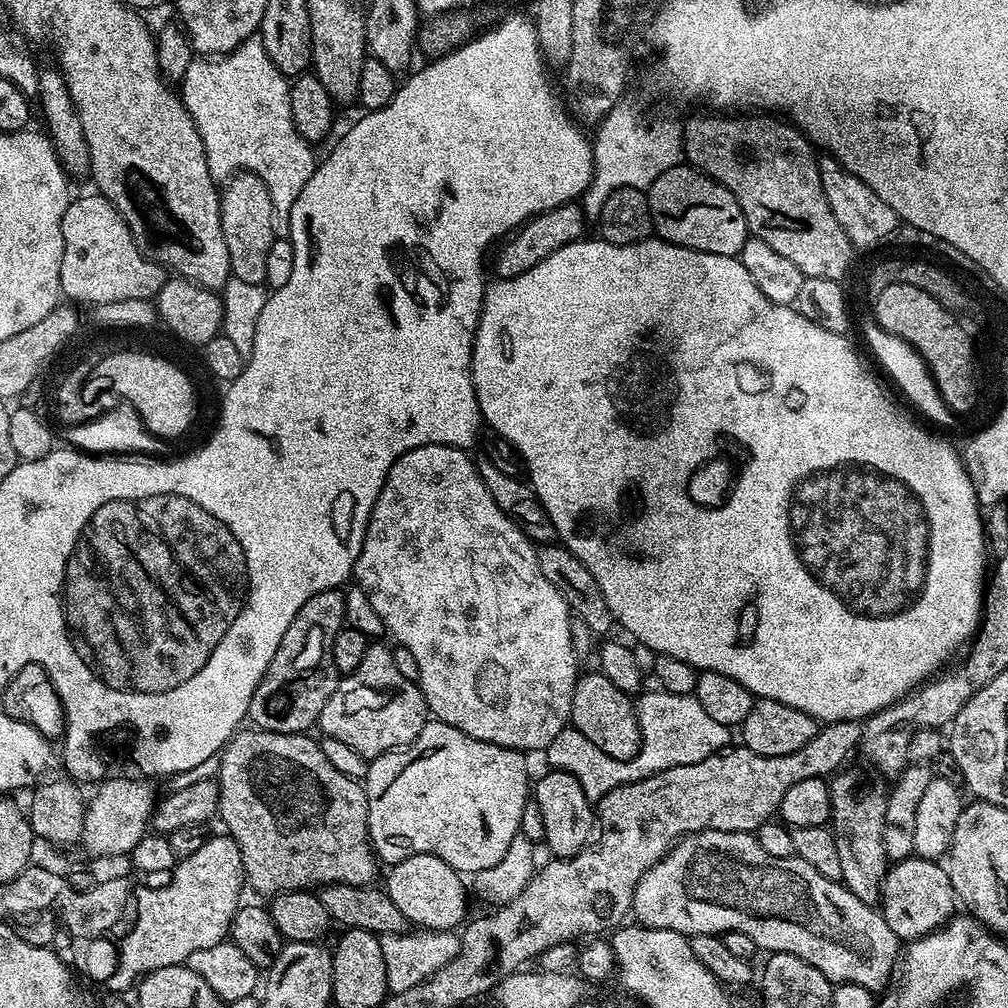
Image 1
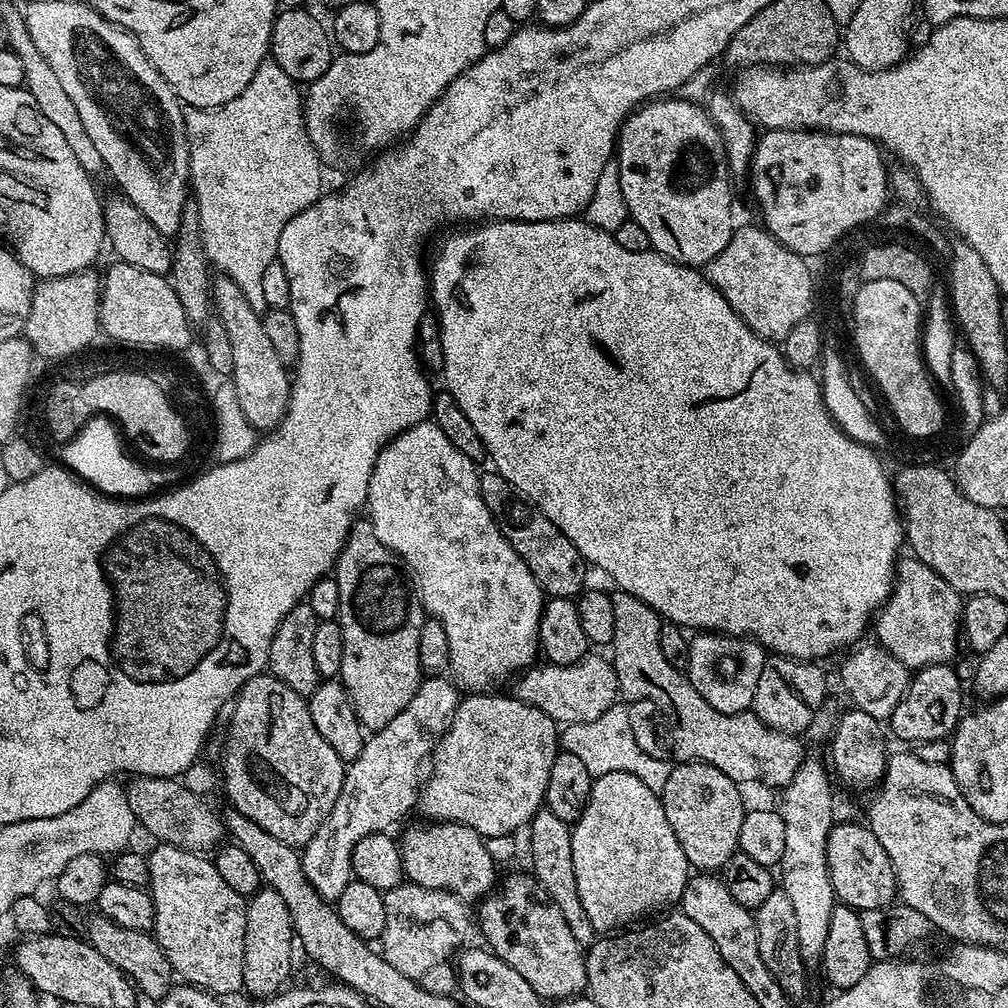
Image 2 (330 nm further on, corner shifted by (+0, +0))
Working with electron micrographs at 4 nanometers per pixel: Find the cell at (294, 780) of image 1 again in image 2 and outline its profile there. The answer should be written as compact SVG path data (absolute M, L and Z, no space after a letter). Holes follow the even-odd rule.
M261 674L250 678L236 693L235 704L236 709L232 712L232 721L228 724L228 741L224 744L224 772L222 768L222 792L224 788L225 794L228 795L227 803L242 814L246 814L246 818L250 818L250 822L258 822L258 826L262 826L262 830L274 834L274 838L278 838L278 842L286 842L297 850L303 849L304 845L310 842L310 838L314 838L314 834L318 834L318 826L322 826L322 822L326 822L330 810L334 810L334 802L338 802L338 794L342 794L346 762L342 758L338 758L338 754L334 754L333 748L326 743L326 738L322 738L322 734L318 734L318 726L314 726L314 718L310 718L307 699L294 690L290 690L290 686L286 686L286 682L282 682L277 676Z

